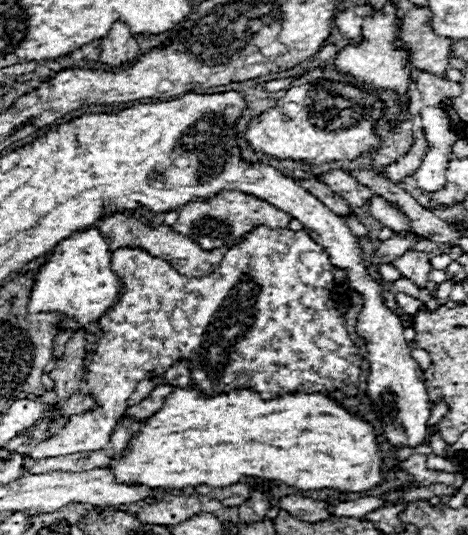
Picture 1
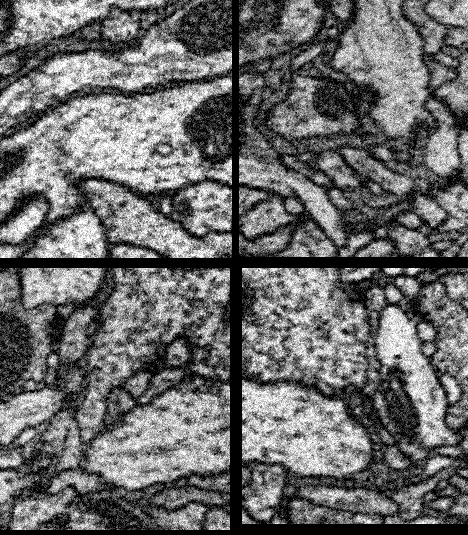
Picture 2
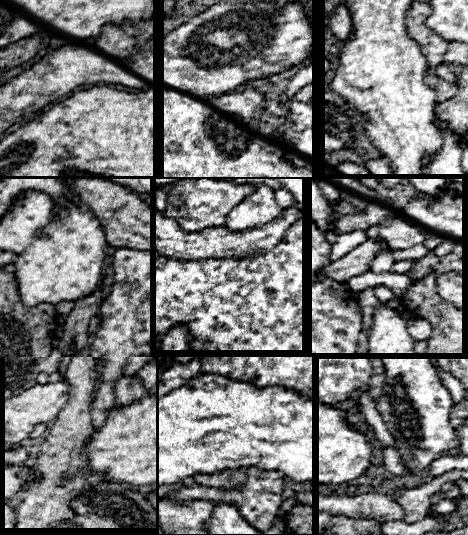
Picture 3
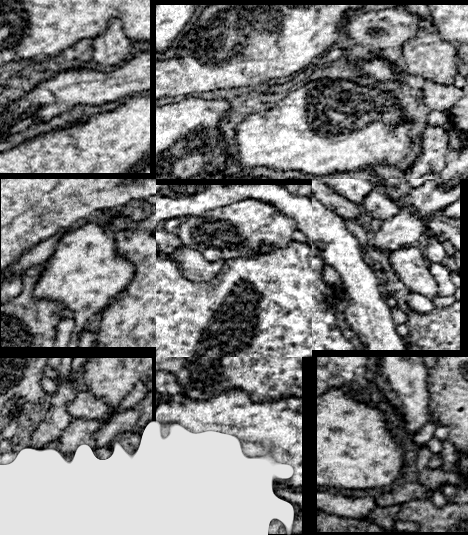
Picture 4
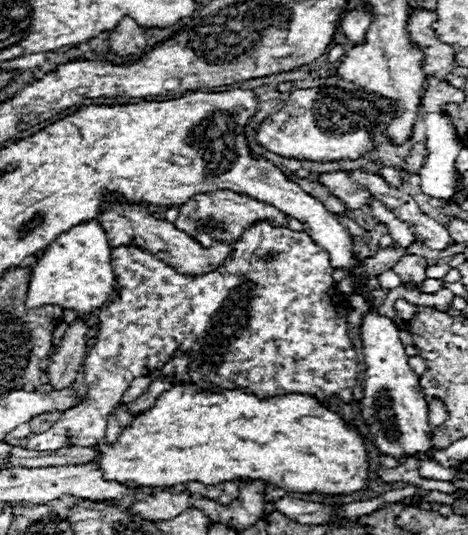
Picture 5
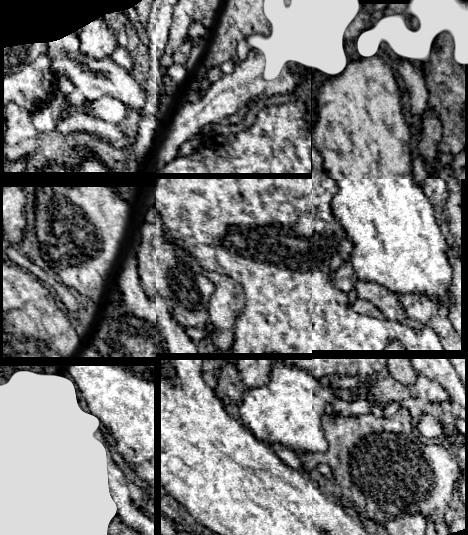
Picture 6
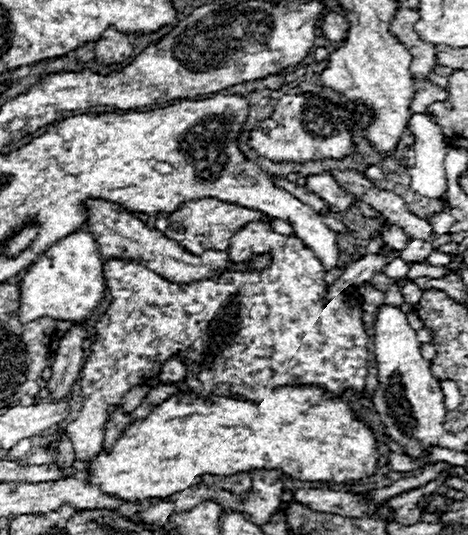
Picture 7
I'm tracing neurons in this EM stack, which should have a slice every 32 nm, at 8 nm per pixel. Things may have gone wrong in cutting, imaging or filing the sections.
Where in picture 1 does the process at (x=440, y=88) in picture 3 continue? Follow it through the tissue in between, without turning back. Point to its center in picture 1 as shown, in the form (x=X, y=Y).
(x=434, y=91)

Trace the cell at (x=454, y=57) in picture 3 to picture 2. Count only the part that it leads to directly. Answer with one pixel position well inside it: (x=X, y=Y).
(x=466, y=40)

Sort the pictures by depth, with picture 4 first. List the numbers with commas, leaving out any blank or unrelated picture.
4, 6, 1, 5, 7, 2, 3

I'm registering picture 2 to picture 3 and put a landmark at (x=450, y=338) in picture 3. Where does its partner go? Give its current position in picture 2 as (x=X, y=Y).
(x=459, y=340)

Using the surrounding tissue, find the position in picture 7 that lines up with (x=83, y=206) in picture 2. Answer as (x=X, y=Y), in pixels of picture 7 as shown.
(x=78, y=224)

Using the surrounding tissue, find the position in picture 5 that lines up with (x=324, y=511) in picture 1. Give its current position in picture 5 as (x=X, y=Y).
(x=315, y=514)

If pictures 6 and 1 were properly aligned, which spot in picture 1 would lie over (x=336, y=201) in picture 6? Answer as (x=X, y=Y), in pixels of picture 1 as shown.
(x=253, y=395)

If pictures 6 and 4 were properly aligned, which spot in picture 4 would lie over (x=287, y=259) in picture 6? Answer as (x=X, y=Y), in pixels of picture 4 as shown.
(x=216, y=332)

